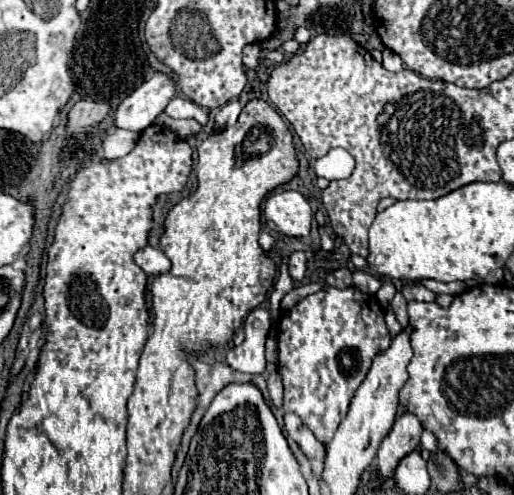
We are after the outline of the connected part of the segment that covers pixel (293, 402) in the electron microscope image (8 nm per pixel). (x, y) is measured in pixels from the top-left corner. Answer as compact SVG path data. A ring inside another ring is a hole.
M324 287L322 291L308 295L300 303L296 303L278 323L278 371L284 379L282 409L296 413L302 419L302 423L314 433L314 437L328 445L340 421L346 417L350 401L372 365L372 357L384 351L390 343L392 337L384 323L384 309L372 295L366 295L356 287Z

